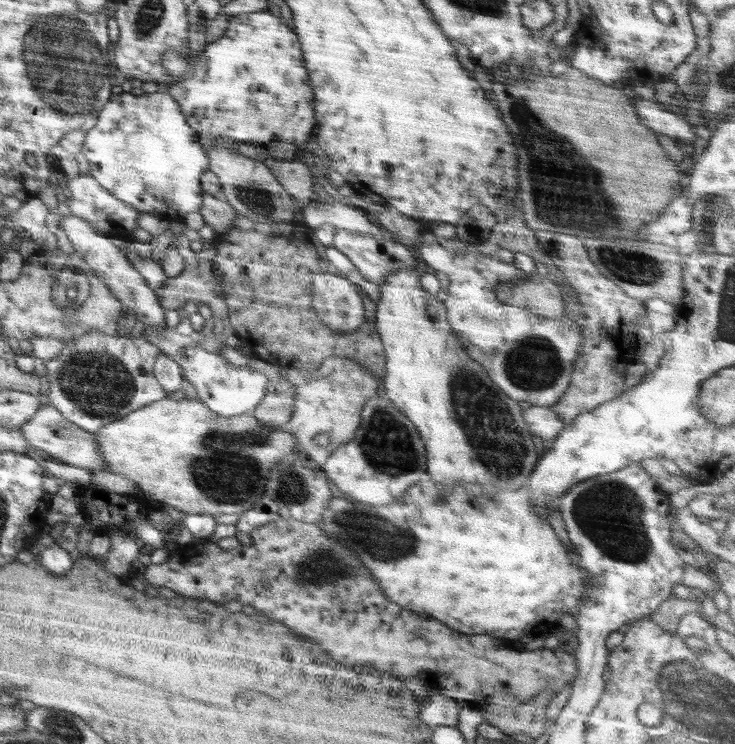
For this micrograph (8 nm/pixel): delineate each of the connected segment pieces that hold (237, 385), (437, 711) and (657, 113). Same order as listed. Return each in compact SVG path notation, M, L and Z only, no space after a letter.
M165 327L160 331L150 331L144 328L142 338L160 347L160 352L168 355L182 368L185 384L192 384L198 398L202 399L204 405L210 407L218 415L231 417L251 412L266 394L269 379L264 374L251 370L249 366L237 368L225 362L224 357L204 350L194 336L184 336L184 334L178 334L175 329Z
M429 690L420 706L420 720L432 726L448 725L458 727L458 713L461 703L440 695L438 690Z
M643 98L636 101L635 108L644 124L648 124L653 131L662 132L670 138L680 138L684 142L696 140L696 134L690 123L684 121L680 113L673 111L672 108L662 106L656 100Z

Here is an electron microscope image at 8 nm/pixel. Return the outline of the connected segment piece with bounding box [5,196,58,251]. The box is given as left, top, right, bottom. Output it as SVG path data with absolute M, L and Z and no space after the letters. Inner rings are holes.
M38 196L24 203L19 210L5 211L9 224L24 228L34 242L40 245L40 251L52 251L58 247L55 235L46 228L46 216L52 210Z

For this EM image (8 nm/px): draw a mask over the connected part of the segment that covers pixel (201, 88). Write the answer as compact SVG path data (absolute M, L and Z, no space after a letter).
M260 12L234 15L228 21L224 36L208 43L203 54L191 56L176 49L162 53L162 66L174 83L164 84L165 89L179 105L186 122L197 132L199 141L210 146L236 147L238 142L267 144L270 140L302 144L313 138L316 128L314 118L314 95L308 82L308 70L304 68L302 48L294 28L282 24L280 18L272 12Z

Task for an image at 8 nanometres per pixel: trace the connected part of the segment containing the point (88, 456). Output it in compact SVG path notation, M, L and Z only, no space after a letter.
M52 405L40 406L34 412L34 416L30 416L30 420L26 420L20 426L24 434L23 438L40 454L40 457L50 457L58 459L62 462L87 468L92 471L102 471L106 468L106 461L102 457L99 450L99 444L93 432L84 430L78 425L66 419L58 409Z

